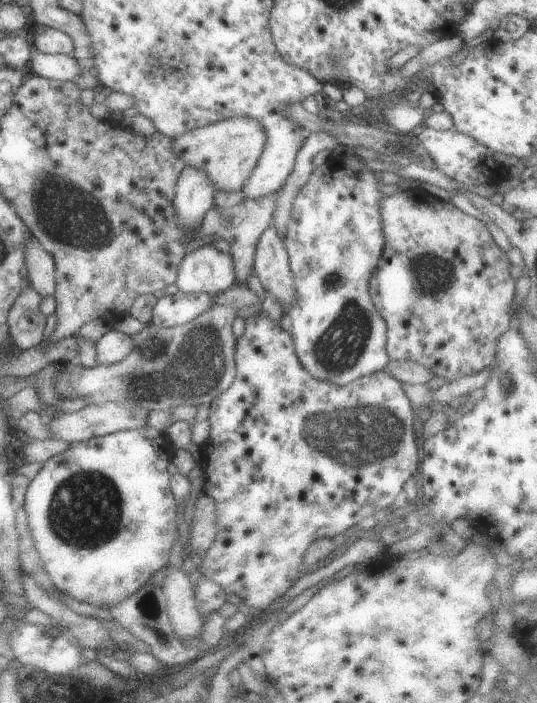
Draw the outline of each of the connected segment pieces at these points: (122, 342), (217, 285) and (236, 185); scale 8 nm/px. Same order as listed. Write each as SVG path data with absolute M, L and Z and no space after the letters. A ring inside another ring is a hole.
M110 330L95 344L97 366L108 366L118 363L130 353L132 337L128 334Z
M204 244L184 256L178 268L176 286L186 294L216 297L234 287L234 268L230 254Z
M231 118L173 137L170 148L172 154L182 160L184 168L200 168L200 172L212 180L214 194L217 191L234 193L244 188L244 182L256 170L264 151L264 142L264 128L258 120Z

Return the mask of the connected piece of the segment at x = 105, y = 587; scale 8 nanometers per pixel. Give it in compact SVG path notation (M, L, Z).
M148 425L143 428L125 431L116 431L99 437L92 437L83 441L68 443L68 448L49 458L40 469L38 474L31 479L24 498L23 508L27 512L27 525L31 534L33 545L39 555L43 569L43 576L47 581L53 582L64 595L86 602L92 606L114 606L126 600L130 594L134 594L140 586L144 586L150 576L164 568L170 556L170 548L174 546L175 537L178 537L178 522L175 519L176 503L174 494L170 489L168 463L171 461L174 448L170 446L170 440L162 436L162 432Z

